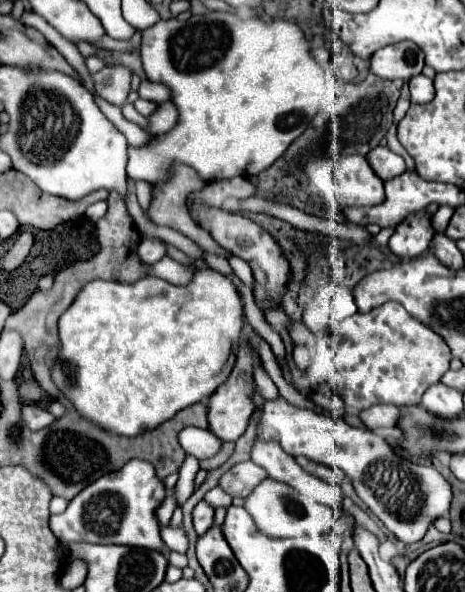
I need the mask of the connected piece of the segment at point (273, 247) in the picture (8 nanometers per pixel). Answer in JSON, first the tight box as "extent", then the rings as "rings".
{"extent":[192,206,290,308],"rings":[[[198,206],[194,212],[192,212],[194,220],[198,222],[198,226],[202,226],[204,230],[208,230],[212,234],[212,238],[226,250],[230,250],[234,256],[238,258],[244,258],[252,272],[254,272],[254,278],[256,278],[256,288],[254,288],[254,298],[256,298],[256,304],[260,308],[272,308],[274,300],[280,300],[282,296],[282,290],[284,290],[284,284],[290,276],[290,268],[288,268],[288,260],[282,256],[282,250],[280,246],[270,238],[270,234],[266,234],[260,226],[256,226],[252,220],[240,216],[240,214],[232,214],[232,212],[226,212],[226,210],[220,210],[220,208],[204,208],[204,206]]]}

